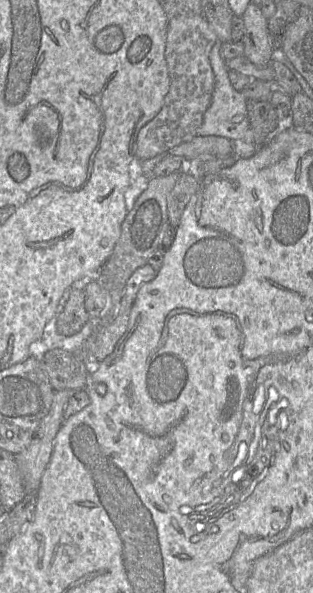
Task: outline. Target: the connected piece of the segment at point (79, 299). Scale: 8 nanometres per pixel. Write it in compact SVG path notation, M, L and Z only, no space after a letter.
M83 285L69 288L62 298L60 309L53 319L57 333L72 336L78 333L89 320L85 307L85 292Z

